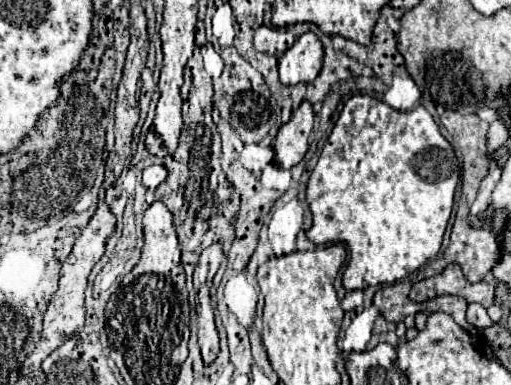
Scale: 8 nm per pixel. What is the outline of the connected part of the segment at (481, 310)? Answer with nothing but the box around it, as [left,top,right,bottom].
[467,303,493,329]

